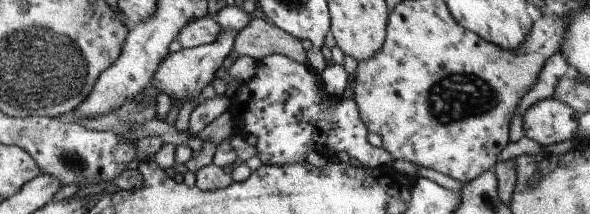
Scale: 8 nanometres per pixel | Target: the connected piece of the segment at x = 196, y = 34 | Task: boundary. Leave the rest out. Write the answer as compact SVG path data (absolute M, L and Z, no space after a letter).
M205 16L195 19L194 22L187 23L181 32L176 36L176 40L183 49L200 47L214 43L222 32L222 26L214 17Z

